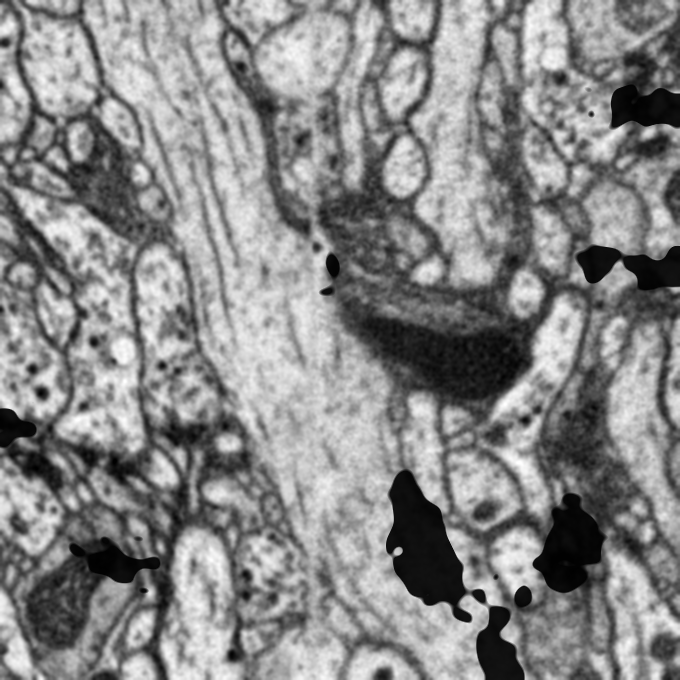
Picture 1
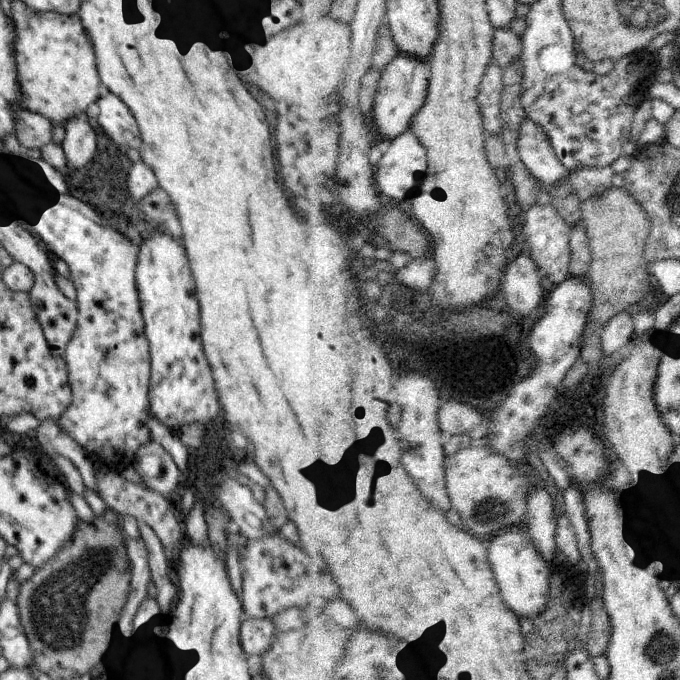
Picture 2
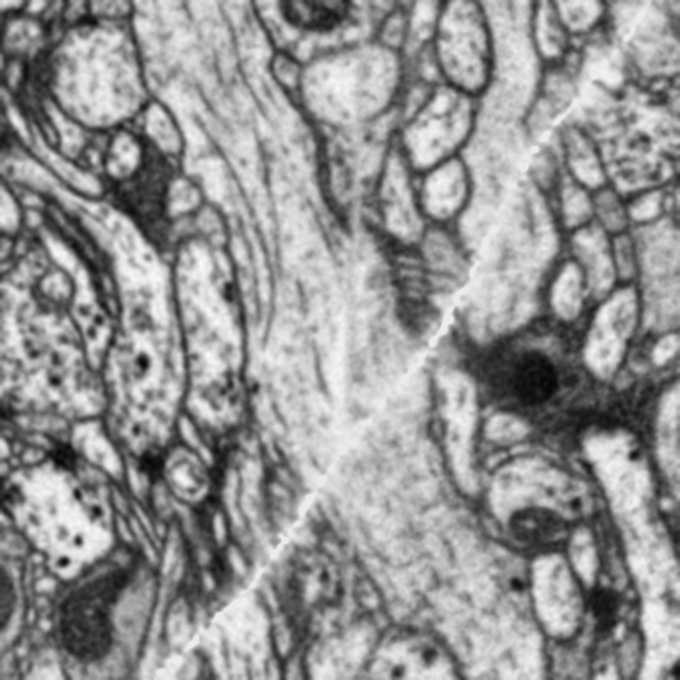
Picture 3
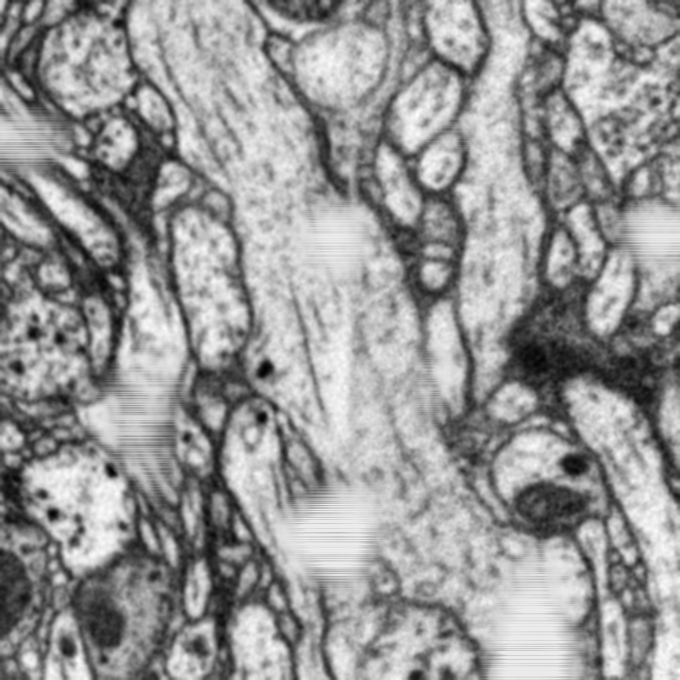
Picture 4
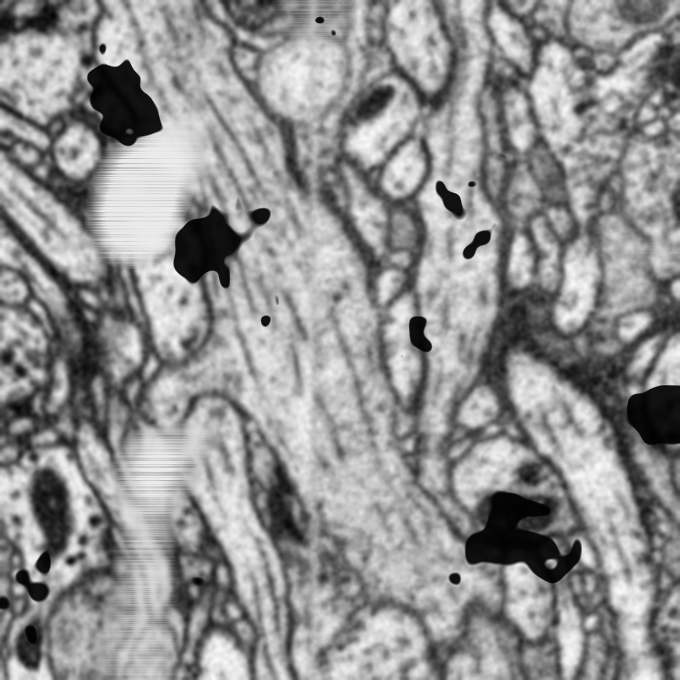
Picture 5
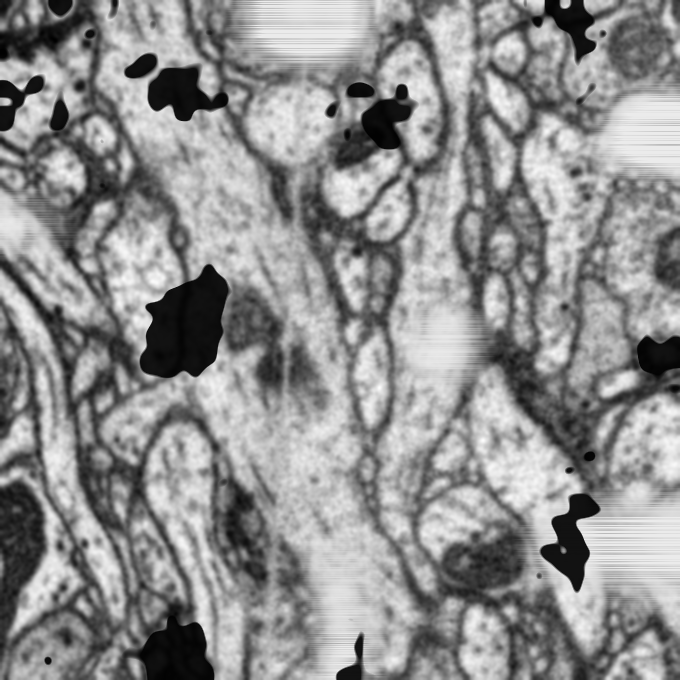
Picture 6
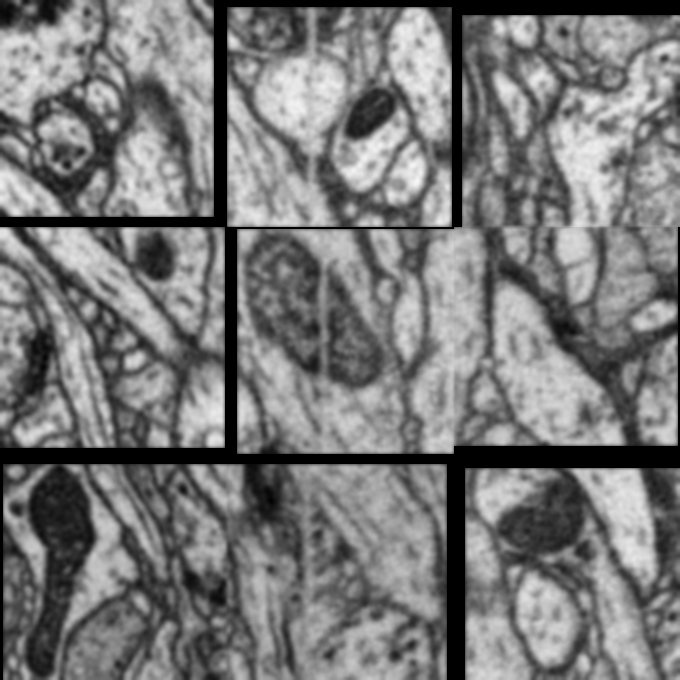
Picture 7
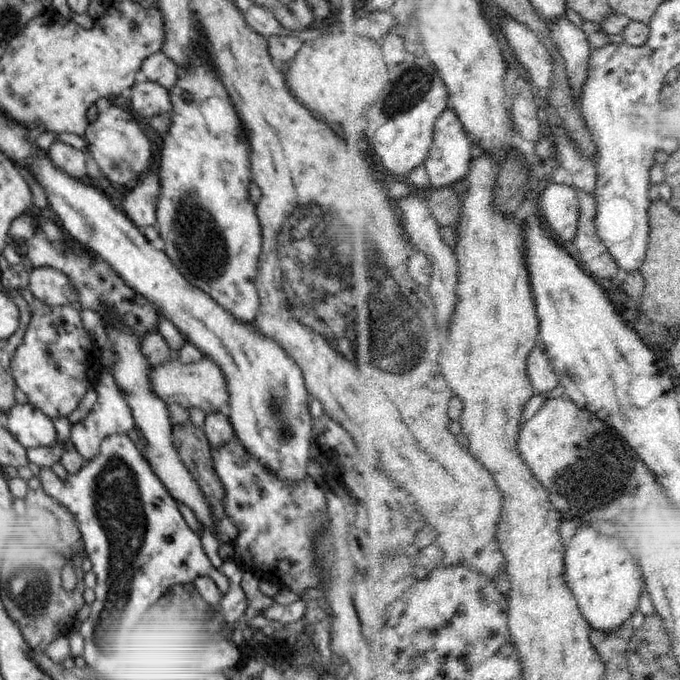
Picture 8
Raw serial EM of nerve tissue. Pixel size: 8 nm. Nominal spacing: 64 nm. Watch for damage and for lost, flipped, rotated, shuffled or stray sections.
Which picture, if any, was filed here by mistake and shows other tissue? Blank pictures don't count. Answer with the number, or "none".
none

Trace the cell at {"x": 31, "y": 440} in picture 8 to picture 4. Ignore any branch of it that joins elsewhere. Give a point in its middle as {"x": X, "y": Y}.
{"x": 8, "y": 435}

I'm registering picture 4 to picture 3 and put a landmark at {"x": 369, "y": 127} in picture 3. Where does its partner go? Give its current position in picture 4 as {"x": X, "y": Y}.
{"x": 362, "y": 101}

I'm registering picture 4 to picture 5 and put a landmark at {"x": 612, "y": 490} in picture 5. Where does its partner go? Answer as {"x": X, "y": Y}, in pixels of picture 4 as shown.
{"x": 652, "y": 481}

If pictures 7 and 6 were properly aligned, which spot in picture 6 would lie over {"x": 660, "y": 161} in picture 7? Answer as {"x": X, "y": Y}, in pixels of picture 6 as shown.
{"x": 635, "y": 207}

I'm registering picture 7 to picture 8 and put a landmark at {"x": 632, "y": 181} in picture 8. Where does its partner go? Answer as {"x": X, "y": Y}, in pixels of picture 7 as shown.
{"x": 599, "y": 226}

